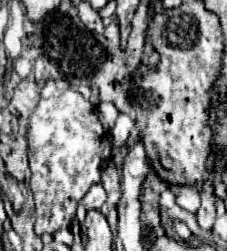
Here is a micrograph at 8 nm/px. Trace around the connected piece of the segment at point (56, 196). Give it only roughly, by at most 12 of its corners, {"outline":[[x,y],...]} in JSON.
{"outline":[[67,81],[29,119],[35,233],[67,229],[107,133]]}

